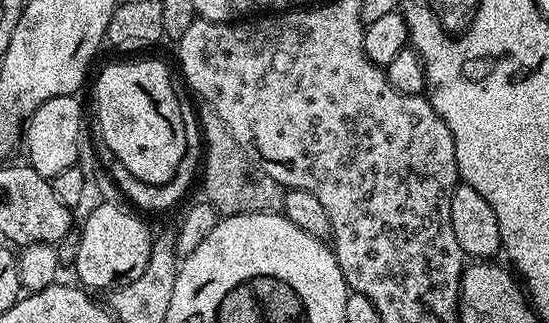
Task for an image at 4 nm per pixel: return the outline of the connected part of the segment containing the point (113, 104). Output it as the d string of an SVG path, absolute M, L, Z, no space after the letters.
M127 60L131 61L105 66L95 81L99 133L105 148L114 151L137 179L161 186L175 180L181 155L185 155L185 109L179 106L171 73L161 62Z

